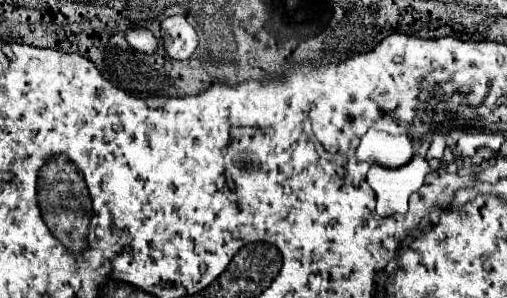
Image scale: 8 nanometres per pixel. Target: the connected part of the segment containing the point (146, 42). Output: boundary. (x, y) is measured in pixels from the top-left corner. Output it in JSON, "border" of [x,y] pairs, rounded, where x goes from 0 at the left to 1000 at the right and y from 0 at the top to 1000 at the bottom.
{"border":[[[256,94],[252,114],[249,114],[249,141],[264,168],[276,168],[276,174],[288,174],[288,181],[300,181],[308,168],[308,128],[288,94]]]}

